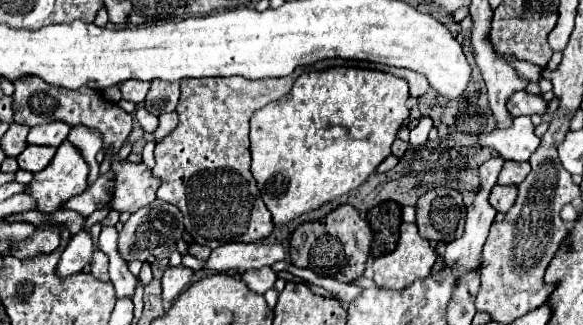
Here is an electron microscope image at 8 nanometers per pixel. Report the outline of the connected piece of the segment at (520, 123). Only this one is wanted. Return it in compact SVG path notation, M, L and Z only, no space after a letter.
M519 117L513 119L513 125L507 129L479 135L479 145L495 149L507 161L529 161L541 141L533 129L535 125L531 123L531 117Z

